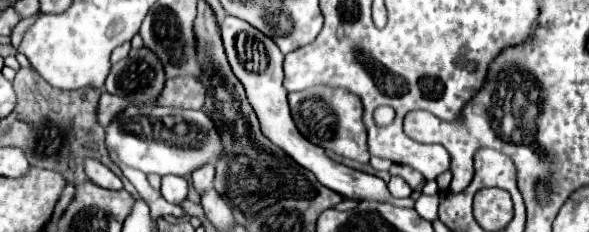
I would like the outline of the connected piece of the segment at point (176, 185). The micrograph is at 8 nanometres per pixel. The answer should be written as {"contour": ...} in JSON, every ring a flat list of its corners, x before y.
{"contour":[[162,176,160,192,168,202,180,204,188,194,188,180,180,176]]}

